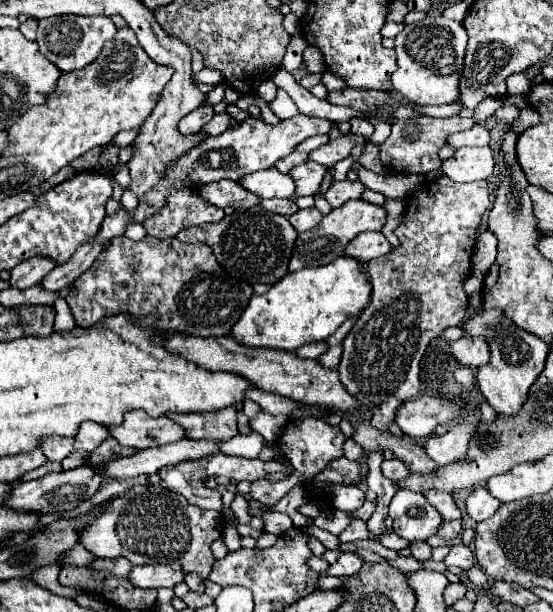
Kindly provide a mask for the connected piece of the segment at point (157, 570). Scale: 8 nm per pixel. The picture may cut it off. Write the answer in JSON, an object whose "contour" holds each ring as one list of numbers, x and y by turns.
{"contour":[[178,562,172,564,148,564,148,566,134,566,128,574,128,580,138,588,172,588,174,584,184,580,182,568]]}

